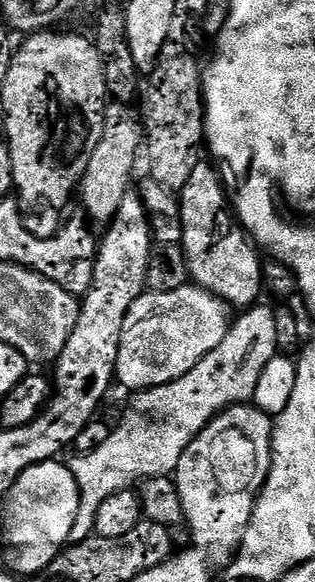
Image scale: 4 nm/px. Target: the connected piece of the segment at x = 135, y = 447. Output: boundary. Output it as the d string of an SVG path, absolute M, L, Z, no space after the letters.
M255 304L239 313L242 315L233 319L230 333L220 340L220 348L212 348L192 372L133 395L136 405L150 406L150 410L128 411L122 426L116 427L95 450L69 459L78 485L78 511L70 533L71 543L82 542L94 534L96 512L100 512L100 504L108 496L116 496L116 492L129 490L148 478L173 475L184 448L211 420L229 406L241 406L253 399L260 372L279 353L274 310L262 305Z

